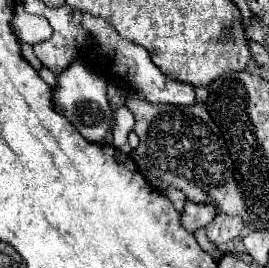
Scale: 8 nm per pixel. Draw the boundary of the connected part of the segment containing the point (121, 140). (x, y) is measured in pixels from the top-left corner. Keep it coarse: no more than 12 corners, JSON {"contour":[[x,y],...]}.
{"contour":[[116,110],[114,148],[130,154],[128,134],[134,126],[132,112]]}

